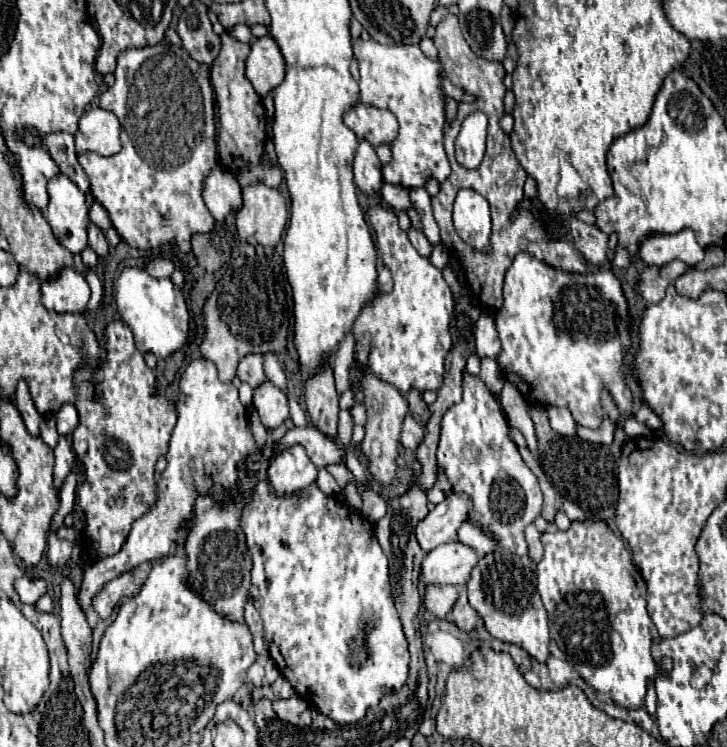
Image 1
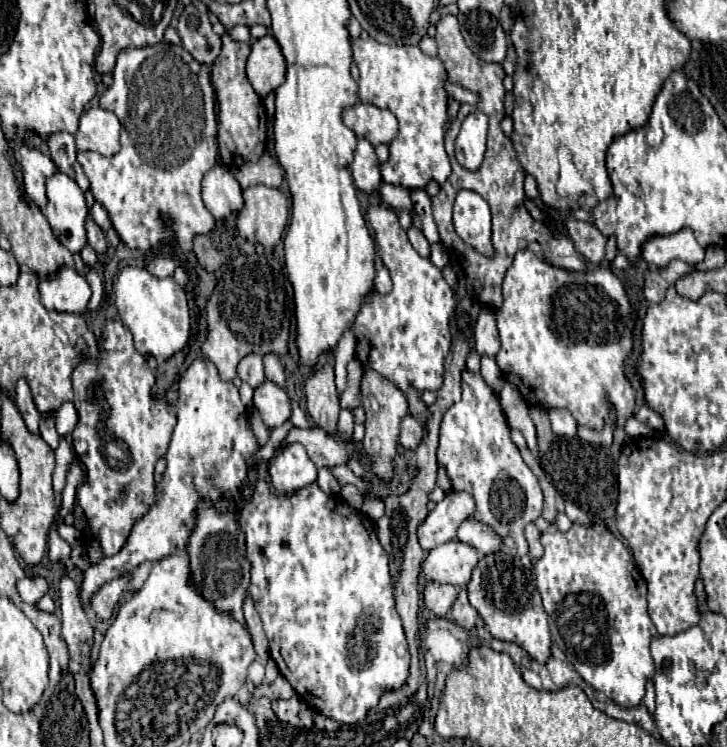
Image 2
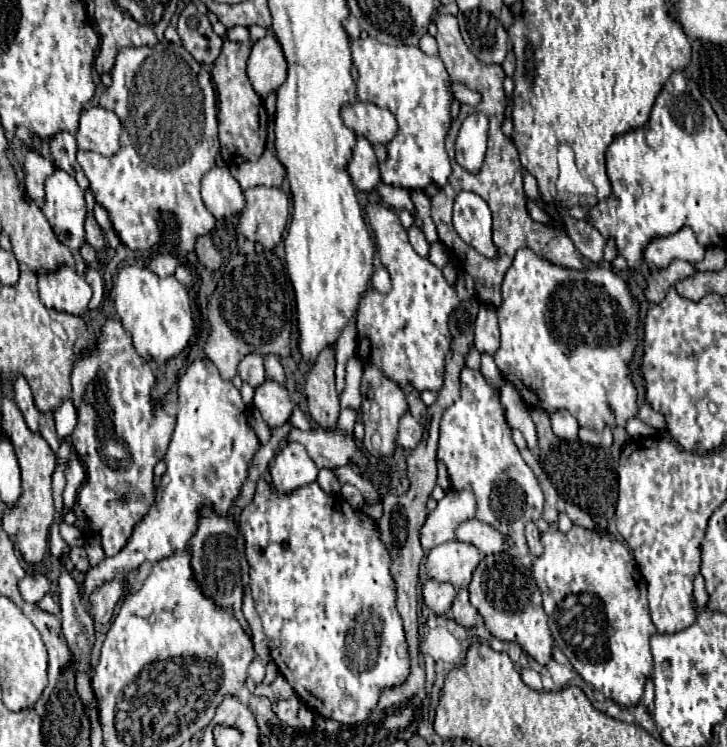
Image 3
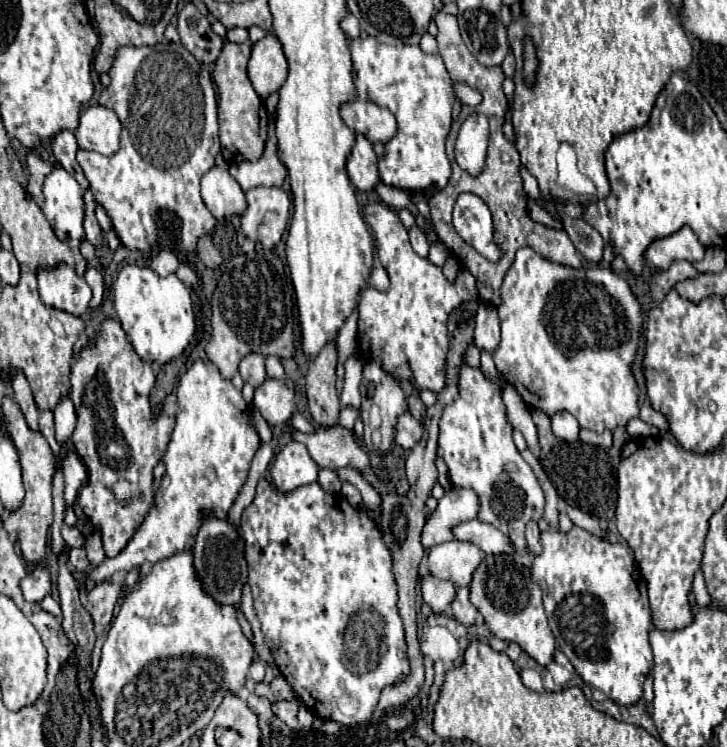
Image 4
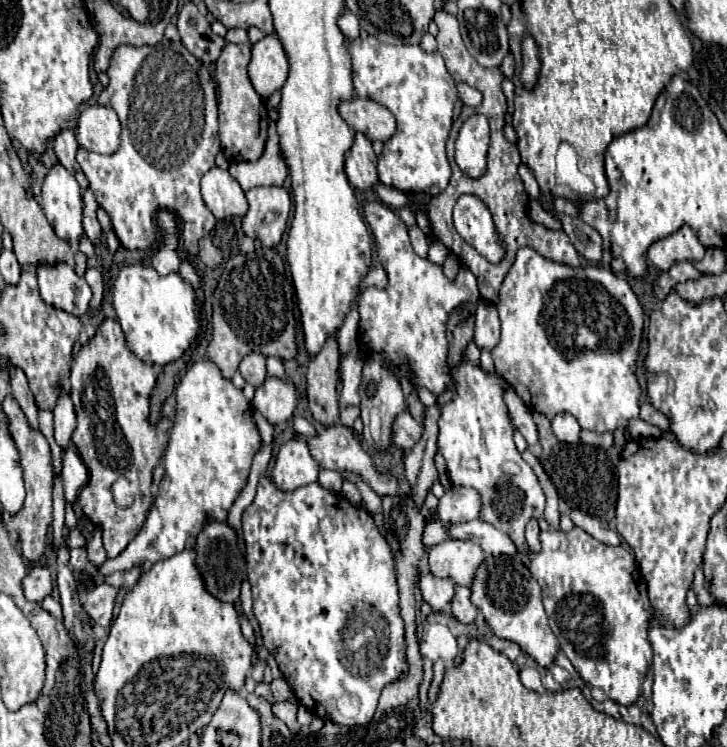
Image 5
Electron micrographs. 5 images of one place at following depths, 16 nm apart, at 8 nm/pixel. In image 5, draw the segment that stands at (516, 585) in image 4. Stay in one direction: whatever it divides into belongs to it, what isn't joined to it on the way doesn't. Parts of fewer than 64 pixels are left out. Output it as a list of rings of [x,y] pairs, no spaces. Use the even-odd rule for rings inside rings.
[[[486,556],[484,564],[476,570],[472,590],[472,604],[482,612],[490,630],[504,640],[516,642],[528,656],[532,656],[542,668],[548,668],[558,648],[558,640],[548,626],[548,616],[542,606],[542,592],[520,558],[514,556]]]

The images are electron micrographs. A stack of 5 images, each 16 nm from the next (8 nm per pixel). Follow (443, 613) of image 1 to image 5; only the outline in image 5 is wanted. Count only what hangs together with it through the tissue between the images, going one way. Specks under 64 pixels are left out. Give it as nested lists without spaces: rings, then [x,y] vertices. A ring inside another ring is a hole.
[[[424,572],[424,574],[420,574],[420,592],[422,592],[424,602],[428,602],[434,612],[442,612],[452,602],[454,582],[436,578],[434,574]]]

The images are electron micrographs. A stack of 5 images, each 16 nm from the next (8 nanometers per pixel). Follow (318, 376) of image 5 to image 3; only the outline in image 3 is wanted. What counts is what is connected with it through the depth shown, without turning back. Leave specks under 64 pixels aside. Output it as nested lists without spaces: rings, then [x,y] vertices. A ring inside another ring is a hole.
[[[326,348],[306,376],[306,402],[312,420],[324,430],[336,430],[338,392],[334,386],[334,350]]]

